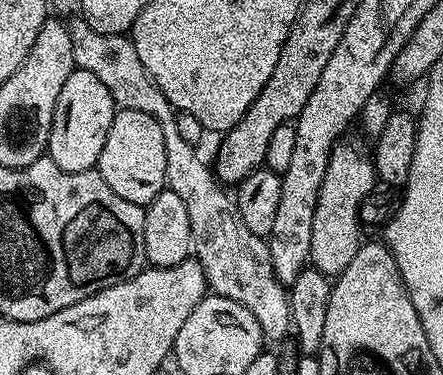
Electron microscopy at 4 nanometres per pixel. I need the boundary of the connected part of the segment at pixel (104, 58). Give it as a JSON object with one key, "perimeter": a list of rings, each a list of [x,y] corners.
{"perimeter":[[[82,19],[70,22],[69,35],[73,39],[75,68],[89,71],[89,75],[97,75],[97,79],[101,79],[101,83],[105,83],[109,95],[113,95],[119,109],[145,111],[145,115],[153,115],[153,119],[157,119],[157,123],[161,123],[161,135],[165,135],[166,188],[181,195],[181,200],[185,202],[185,211],[189,211],[193,257],[203,268],[210,292],[217,297],[233,299],[237,303],[241,303],[241,307],[253,311],[253,319],[257,319],[264,338],[268,342],[279,341],[286,333],[290,334],[293,329],[290,299],[288,290],[277,279],[277,275],[273,271],[270,244],[264,238],[253,235],[253,231],[249,231],[249,227],[245,227],[245,219],[241,219],[241,215],[237,211],[234,196],[220,184],[214,172],[209,168],[208,162],[207,165],[203,162],[202,155],[198,153],[200,150],[185,139],[181,139],[175,118],[177,110],[171,106],[169,99],[165,99],[165,95],[157,87],[154,77],[148,75],[145,67],[141,67],[139,46],[131,42],[130,36],[121,33],[101,35],[101,31],[93,31],[93,27],[89,27],[89,23],[85,23]]]}

